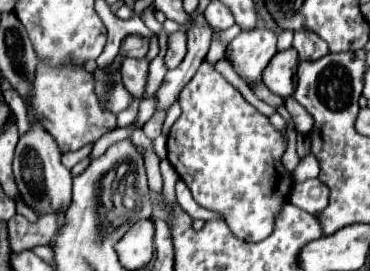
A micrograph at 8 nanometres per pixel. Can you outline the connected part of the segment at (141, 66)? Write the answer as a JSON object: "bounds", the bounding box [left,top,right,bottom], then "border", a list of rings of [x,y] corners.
{"bounds":[119,58,149,98],"border":[[[123,58],[121,66],[119,66],[125,88],[137,98],[143,98],[145,80],[147,80],[147,66],[149,66],[149,60],[133,60],[133,58]]]}

